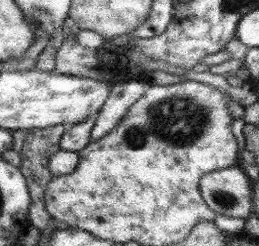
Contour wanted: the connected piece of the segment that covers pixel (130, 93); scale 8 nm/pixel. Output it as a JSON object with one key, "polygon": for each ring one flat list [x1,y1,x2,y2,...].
{"polygon":[[125,80,112,82,110,93,96,114,94,125,90,129,92,140,104,137,112,127,124,117,125,112,144,92,144,81]]}

